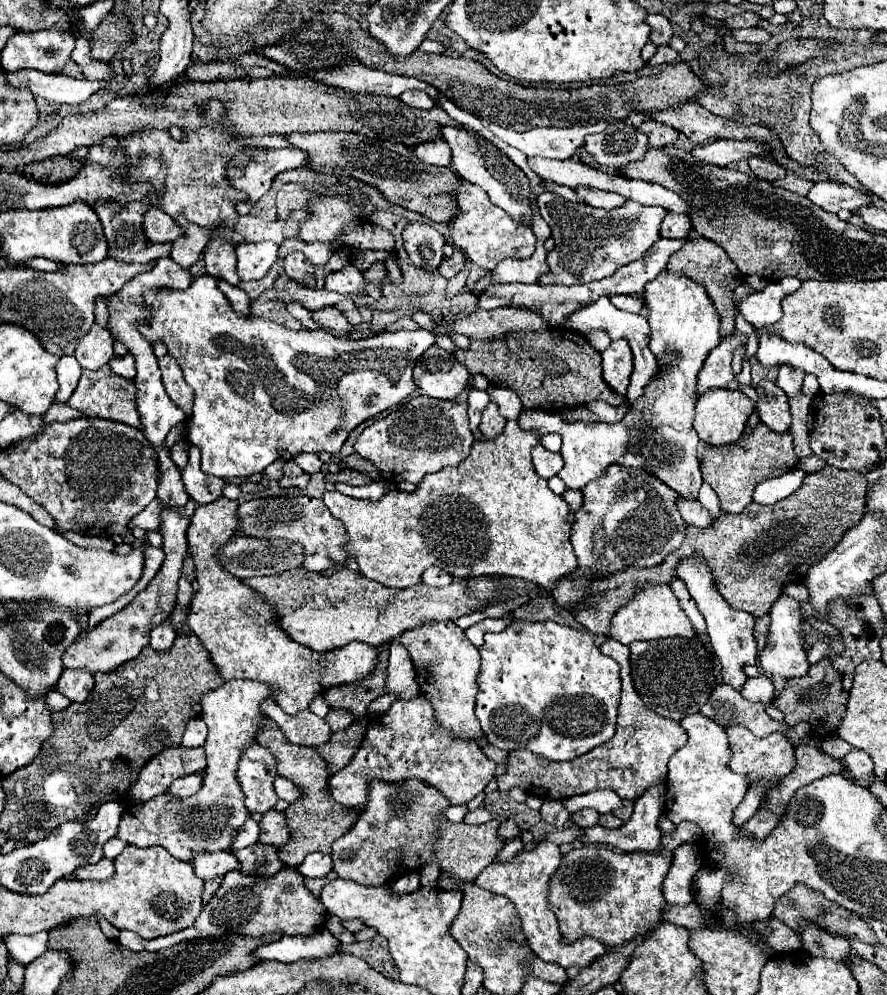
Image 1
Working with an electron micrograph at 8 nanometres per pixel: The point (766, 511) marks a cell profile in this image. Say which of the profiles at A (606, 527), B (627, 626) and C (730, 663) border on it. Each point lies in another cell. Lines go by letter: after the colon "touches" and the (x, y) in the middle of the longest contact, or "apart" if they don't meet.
A: touches (646, 567)
B: touches (631, 599)
C: touches (714, 584)

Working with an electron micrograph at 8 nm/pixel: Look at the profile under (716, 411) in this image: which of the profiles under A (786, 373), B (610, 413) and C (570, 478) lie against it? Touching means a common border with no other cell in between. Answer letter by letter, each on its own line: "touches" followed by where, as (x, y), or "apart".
A: apart
B: apart
C: touches (693, 420)

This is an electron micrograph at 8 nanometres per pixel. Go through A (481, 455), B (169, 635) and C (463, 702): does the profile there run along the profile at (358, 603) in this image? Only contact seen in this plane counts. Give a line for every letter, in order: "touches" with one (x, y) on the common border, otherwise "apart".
A: touches (385, 585)
B: apart
C: touches (423, 623)

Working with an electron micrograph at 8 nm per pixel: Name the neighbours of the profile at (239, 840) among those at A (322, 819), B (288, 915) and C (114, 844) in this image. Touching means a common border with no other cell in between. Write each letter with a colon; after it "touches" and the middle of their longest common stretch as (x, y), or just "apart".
A: apart
B: apart
C: apart

